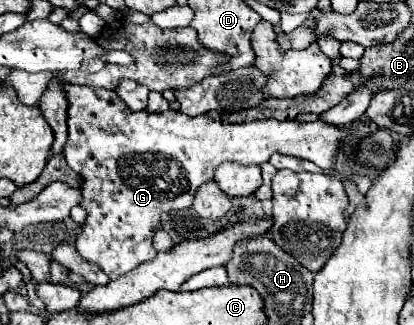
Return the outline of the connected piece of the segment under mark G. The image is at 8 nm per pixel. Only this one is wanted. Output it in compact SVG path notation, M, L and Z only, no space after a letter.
M64 86L64 94L66 94L66 100L68 100L68 142L64 146L64 158L68 162L68 166L78 172L84 182L80 186L80 192L82 192L82 200L80 200L80 206L86 210L88 218L82 226L82 234L76 238L76 250L78 254L100 266L108 276L110 280L126 274L128 270L134 270L138 264L146 262L146 260L152 260L158 252L154 250L152 246L152 234L156 228L160 228L160 216L164 212L172 212L172 210L182 210L182 208L190 208L192 206L192 200L194 200L194 192L198 186L202 186L204 182L210 182L214 180L214 172L218 168L218 164L222 162L236 162L236 164L244 164L244 166L250 166L250 164L264 164L268 162L268 158L272 154L288 154L288 156L296 156L296 158L304 158L304 160L310 160L314 162L316 166L320 168L332 168L332 162L334 162L334 154L338 150L338 142L346 136L346 132L342 128L336 128L336 126L330 126L330 124L324 124L320 120L316 122L296 122L296 120L286 120L286 122L280 122L280 120L262 120L262 122L246 122L246 124L228 124L228 122L222 122L222 120L212 120L208 118L206 114L200 114L200 116L186 116L182 112L174 112L174 110L166 110L166 112L148 112L148 110L140 110L140 112L128 112L128 106L124 102L120 102L120 98L116 96L114 90L104 90L104 88L90 88L90 86Z

